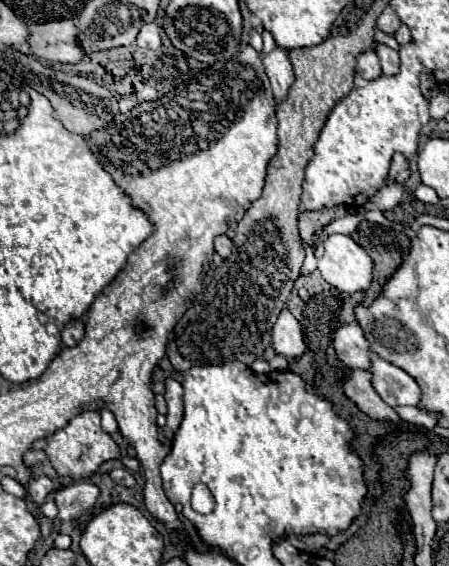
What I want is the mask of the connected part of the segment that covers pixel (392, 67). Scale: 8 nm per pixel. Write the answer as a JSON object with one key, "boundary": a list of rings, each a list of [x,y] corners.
{"boundary":[[[376,41],[374,51],[376,51],[378,59],[380,59],[380,65],[382,65],[382,73],[384,73],[384,75],[394,75],[394,73],[398,73],[398,65],[400,65],[400,61],[398,61],[398,51],[394,51],[394,49],[390,49],[388,45],[378,43],[378,41]]]}

